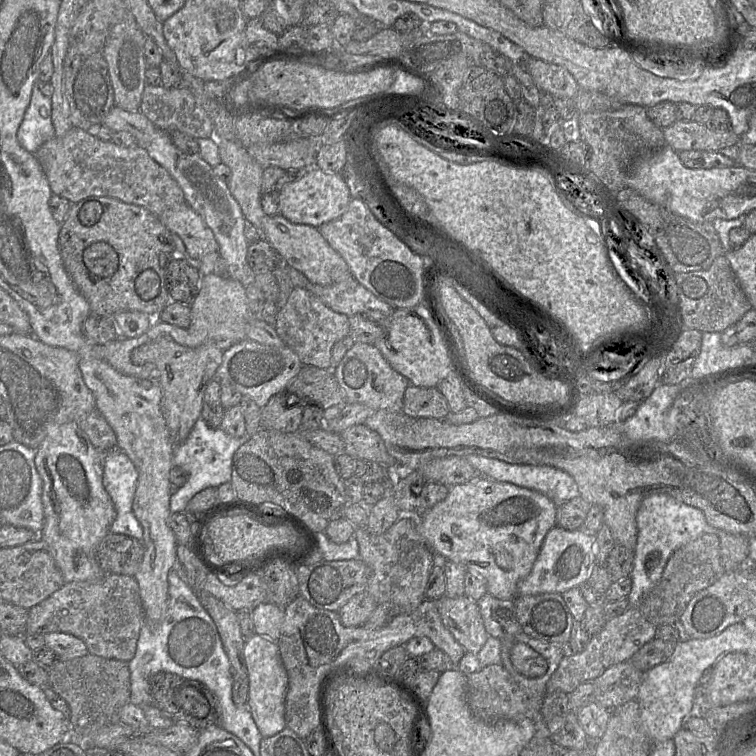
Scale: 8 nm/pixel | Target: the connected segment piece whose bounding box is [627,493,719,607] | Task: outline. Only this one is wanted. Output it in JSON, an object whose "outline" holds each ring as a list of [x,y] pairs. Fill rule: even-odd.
{"outline":[[[653,493],[643,498],[636,514],[636,526],[637,543],[630,574],[632,588],[627,596],[630,607],[638,607],[643,595],[658,583],[667,561],[677,549],[705,533],[719,537],[719,529],[708,524],[702,510],[666,493]]]}

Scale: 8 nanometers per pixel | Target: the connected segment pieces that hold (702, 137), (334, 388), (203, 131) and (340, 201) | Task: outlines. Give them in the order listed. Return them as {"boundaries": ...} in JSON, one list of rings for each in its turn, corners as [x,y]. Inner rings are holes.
{"boundaries":[[[[675,121],[672,125],[663,128],[666,144],[675,151],[700,150],[720,151],[722,148],[739,145],[740,136],[731,129],[713,131],[705,124],[695,121]]],[[[304,365],[284,390],[321,409],[346,403],[332,370],[328,369]]],[[[146,84],[142,93],[140,110],[158,129],[171,133],[180,131],[194,139],[214,137],[213,123],[192,92],[184,87],[165,88]]],[[[314,165],[301,179],[287,184],[280,191],[280,214],[292,223],[319,227],[343,215],[351,199],[349,187],[341,173],[324,172]]]]}

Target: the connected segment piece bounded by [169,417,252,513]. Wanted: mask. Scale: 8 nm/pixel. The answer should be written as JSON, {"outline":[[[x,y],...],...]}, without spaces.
{"outline":[[[200,417],[187,439],[174,447],[172,456],[172,466],[179,466],[188,473],[186,483],[175,493],[171,494],[169,507],[171,513],[185,513],[188,502],[198,492],[230,482],[232,471],[232,459],[236,450],[246,443],[252,435],[243,435],[235,438],[226,434],[221,428],[212,428]]]}

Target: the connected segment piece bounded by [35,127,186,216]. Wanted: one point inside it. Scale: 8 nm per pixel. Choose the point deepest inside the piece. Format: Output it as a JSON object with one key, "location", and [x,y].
{"location":[77,165]}

